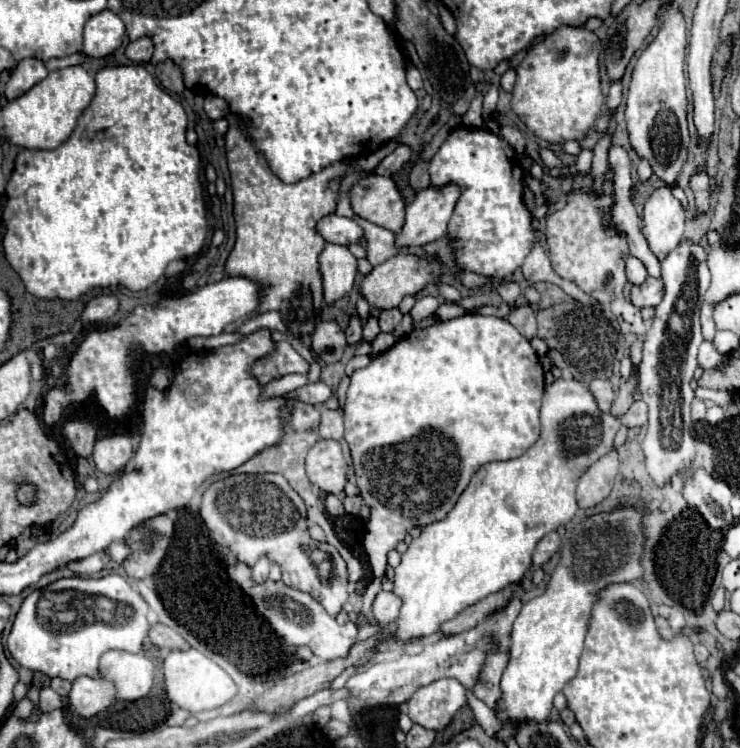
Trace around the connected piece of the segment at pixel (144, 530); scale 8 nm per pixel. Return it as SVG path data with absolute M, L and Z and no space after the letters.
M168 513L138 525L126 539L126 543L132 549L130 557L122 563L126 573L136 579L152 575L158 569L162 557L166 555L172 535L174 519Z

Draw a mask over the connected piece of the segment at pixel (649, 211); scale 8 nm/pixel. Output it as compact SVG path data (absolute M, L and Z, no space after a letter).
M656 189L644 203L642 233L652 253L662 261L682 239L686 211L670 189Z

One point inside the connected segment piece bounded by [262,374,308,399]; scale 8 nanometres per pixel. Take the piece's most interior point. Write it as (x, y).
(280, 386)

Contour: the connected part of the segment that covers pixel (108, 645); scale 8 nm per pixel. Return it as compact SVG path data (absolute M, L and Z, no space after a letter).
M108 573L100 579L86 579L86 577L68 577L50 583L44 589L30 593L12 625L8 635L8 649L12 657L26 669L46 673L48 677L62 677L74 681L82 675L100 679L100 657L104 651L120 649L128 653L142 653L144 647L150 643L148 639L148 605L140 597L140 593L120 575Z

